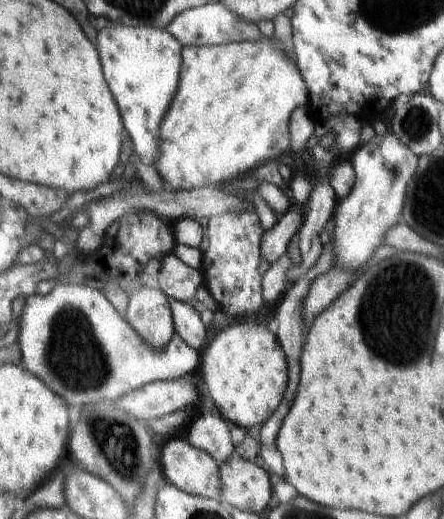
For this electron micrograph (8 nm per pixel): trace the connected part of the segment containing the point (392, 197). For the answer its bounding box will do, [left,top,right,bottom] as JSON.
[331,131,418,270]

